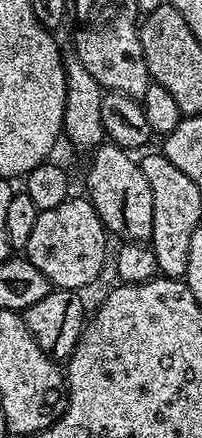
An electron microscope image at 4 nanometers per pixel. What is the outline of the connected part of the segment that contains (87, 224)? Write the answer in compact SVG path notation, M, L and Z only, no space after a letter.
M82 196L74 197L40 212L37 224L33 226L33 235L29 235L25 256L33 263L33 267L37 267L37 271L41 271L41 275L45 275L45 279L51 281L54 288L83 291L86 285L98 279L103 264L106 261L108 264L109 234L90 200Z

